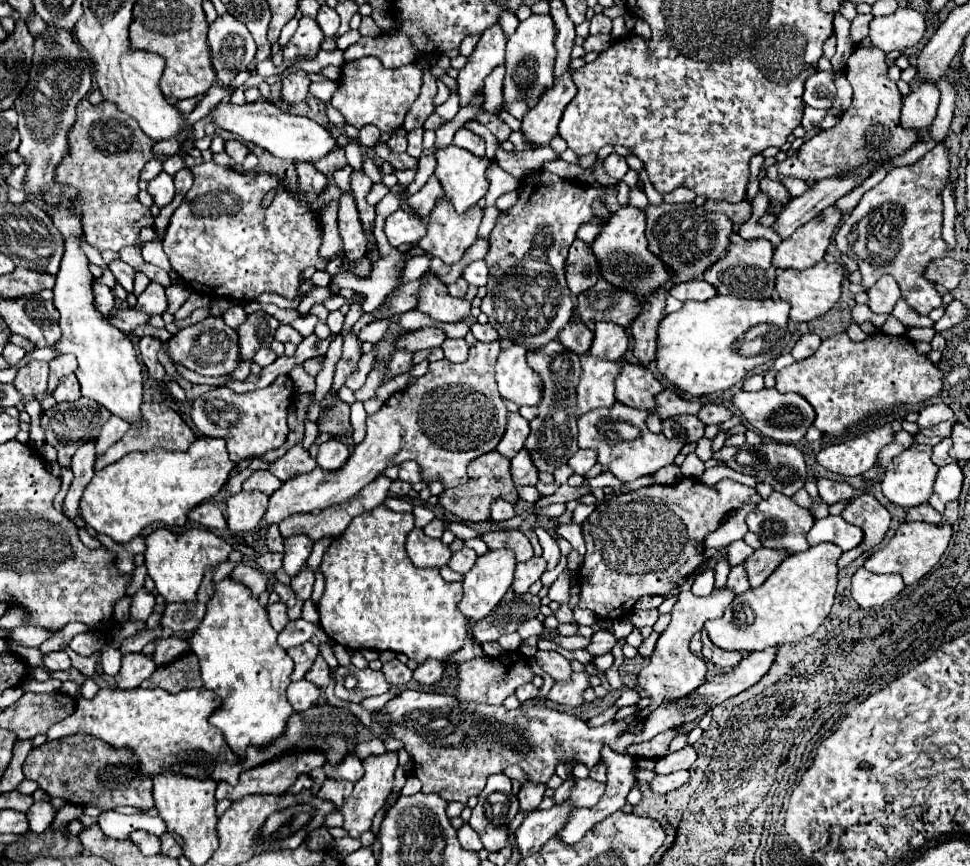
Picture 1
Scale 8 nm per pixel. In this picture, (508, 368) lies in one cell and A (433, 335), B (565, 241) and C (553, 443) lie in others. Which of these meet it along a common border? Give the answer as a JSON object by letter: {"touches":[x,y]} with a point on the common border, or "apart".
{"A":"apart","B":{"touches":[521,345]},"C":{"touches":[538,375]}}

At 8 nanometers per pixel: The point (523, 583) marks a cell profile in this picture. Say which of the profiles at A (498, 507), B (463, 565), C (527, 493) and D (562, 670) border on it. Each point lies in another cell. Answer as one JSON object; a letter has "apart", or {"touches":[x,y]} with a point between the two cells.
{"A":"apart","B":"apart","C":"apart","D":"apart"}

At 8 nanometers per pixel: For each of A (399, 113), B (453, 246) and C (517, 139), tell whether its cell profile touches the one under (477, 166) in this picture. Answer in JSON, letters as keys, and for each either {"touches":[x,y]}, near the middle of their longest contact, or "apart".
{"A":"apart","B":{"touches":[454,208]},"C":"apart"}

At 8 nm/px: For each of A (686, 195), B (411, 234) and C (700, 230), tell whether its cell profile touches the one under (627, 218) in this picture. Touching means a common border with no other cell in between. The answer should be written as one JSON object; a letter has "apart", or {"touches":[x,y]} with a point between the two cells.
{"A":"apart","B":"apart","C":{"touches":[654,252]}}

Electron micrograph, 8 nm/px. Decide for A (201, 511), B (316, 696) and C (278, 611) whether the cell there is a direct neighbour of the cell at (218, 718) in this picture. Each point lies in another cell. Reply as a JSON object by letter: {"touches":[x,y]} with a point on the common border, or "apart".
{"A":"apart","B":{"touches":[286,697]},"C":{"touches":[270,621]}}

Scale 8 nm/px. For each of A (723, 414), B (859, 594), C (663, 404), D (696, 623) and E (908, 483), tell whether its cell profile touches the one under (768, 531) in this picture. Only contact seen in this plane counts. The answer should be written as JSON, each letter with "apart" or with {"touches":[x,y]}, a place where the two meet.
{"A":"apart","B":"apart","C":"apart","D":"apart","E":"apart"}

